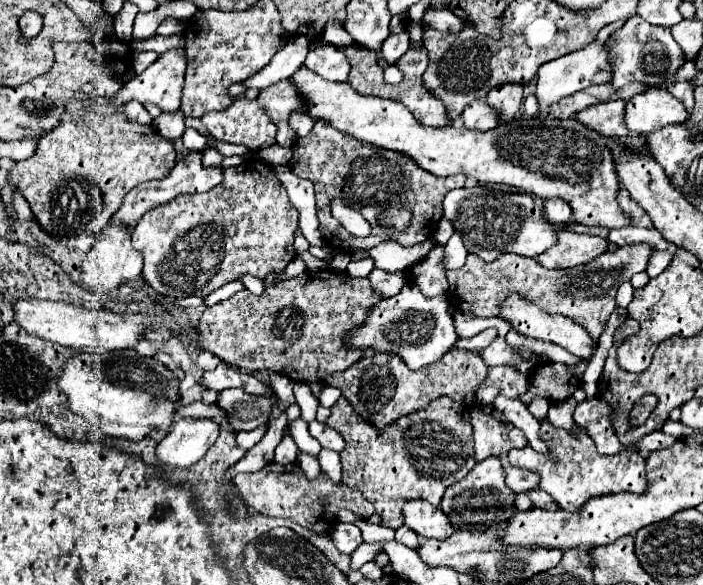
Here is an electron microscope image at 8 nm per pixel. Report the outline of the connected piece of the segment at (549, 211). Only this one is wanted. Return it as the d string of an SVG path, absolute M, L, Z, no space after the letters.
M546 199L544 215L550 223L556 223L556 225L564 225L572 221L572 209L568 209L568 203L560 199Z

